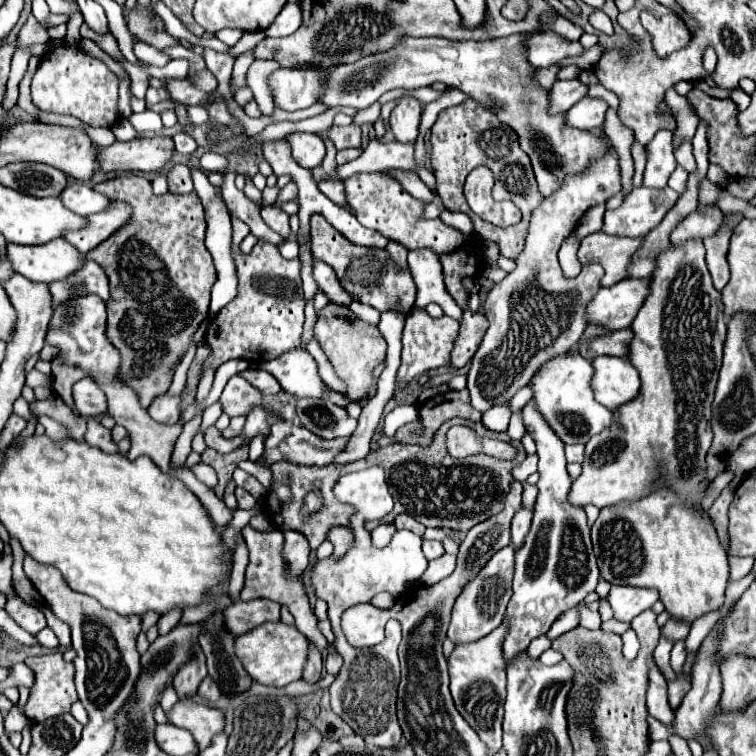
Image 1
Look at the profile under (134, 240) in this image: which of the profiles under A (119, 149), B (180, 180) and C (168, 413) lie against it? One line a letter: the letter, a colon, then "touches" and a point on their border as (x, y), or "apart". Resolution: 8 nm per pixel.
A: touches (132, 173)
B: touches (180, 193)
C: touches (156, 397)

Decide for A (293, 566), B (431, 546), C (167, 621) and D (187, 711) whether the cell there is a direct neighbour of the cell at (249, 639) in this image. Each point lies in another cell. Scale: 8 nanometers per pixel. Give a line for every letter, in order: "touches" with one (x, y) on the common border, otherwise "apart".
A: apart
B: apart
C: apart
D: apart

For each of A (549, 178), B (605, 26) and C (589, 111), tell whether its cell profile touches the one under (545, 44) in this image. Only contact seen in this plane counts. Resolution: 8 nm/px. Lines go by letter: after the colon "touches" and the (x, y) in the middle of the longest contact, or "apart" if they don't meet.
A: touches (524, 54)
B: apart
C: apart

